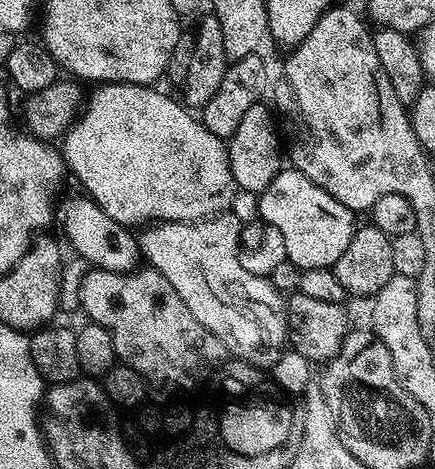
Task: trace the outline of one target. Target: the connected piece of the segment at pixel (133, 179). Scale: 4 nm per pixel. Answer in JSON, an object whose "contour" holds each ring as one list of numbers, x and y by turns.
{"contour":[[104,83,93,88,92,95,87,98,82,112,73,122,70,130,62,137,62,156,67,168,74,176,80,180,80,185,85,194,91,197,92,201,110,219,129,227,148,227,153,223,165,223,167,221,203,221,206,217,215,217,217,213,227,213,232,208,232,200,238,190,234,175,231,173,231,160,228,157,228,148,225,138,214,135,204,126,203,120,199,116,191,117,189,110,185,108,179,100,167,97,164,93,159,93,159,88,147,85,125,85,123,83]]}

